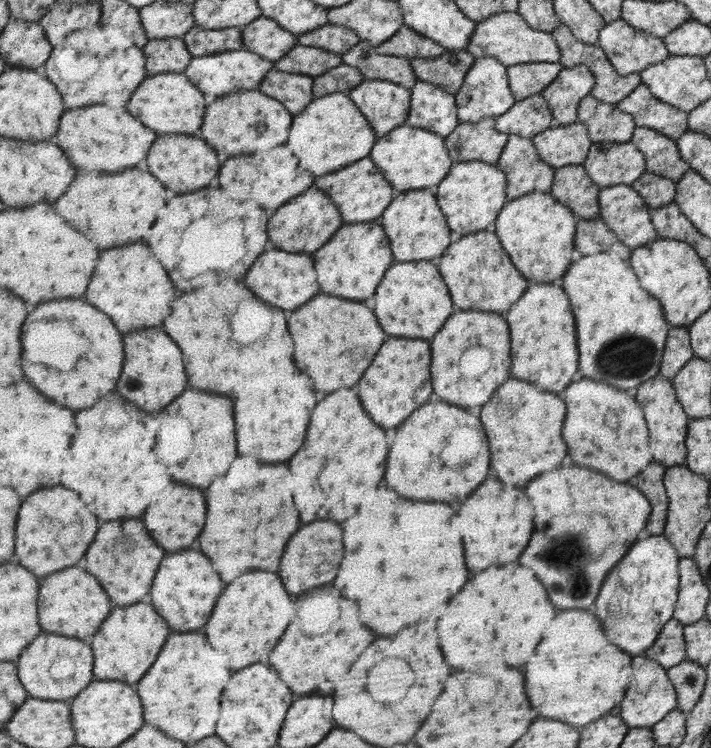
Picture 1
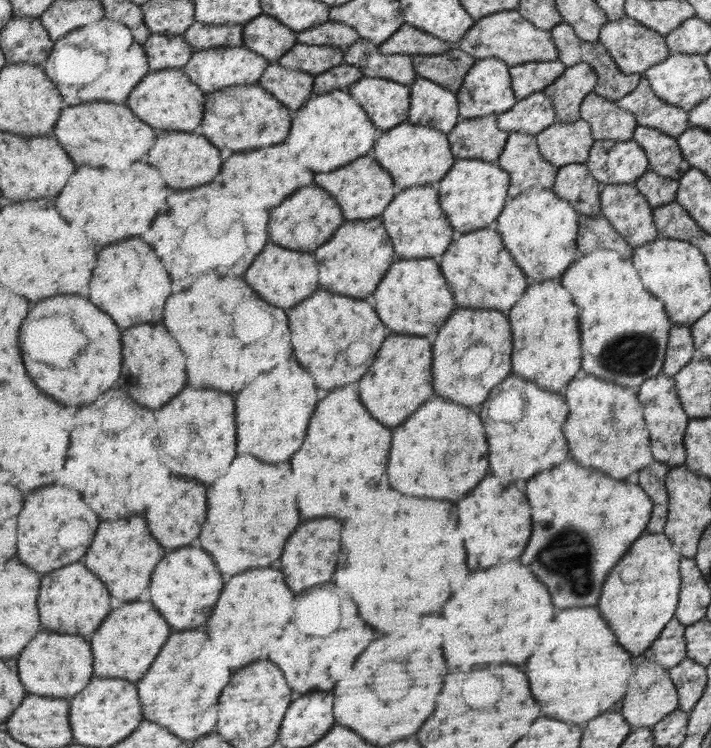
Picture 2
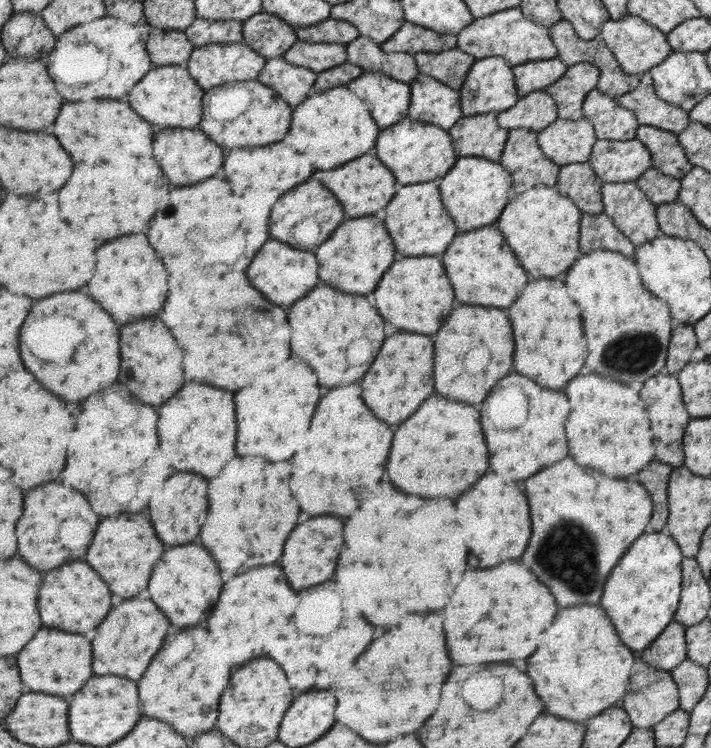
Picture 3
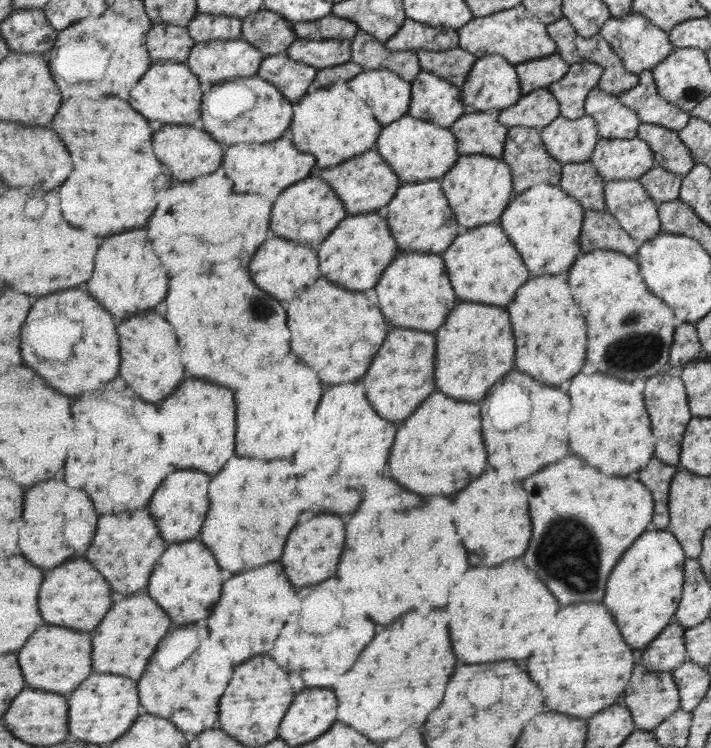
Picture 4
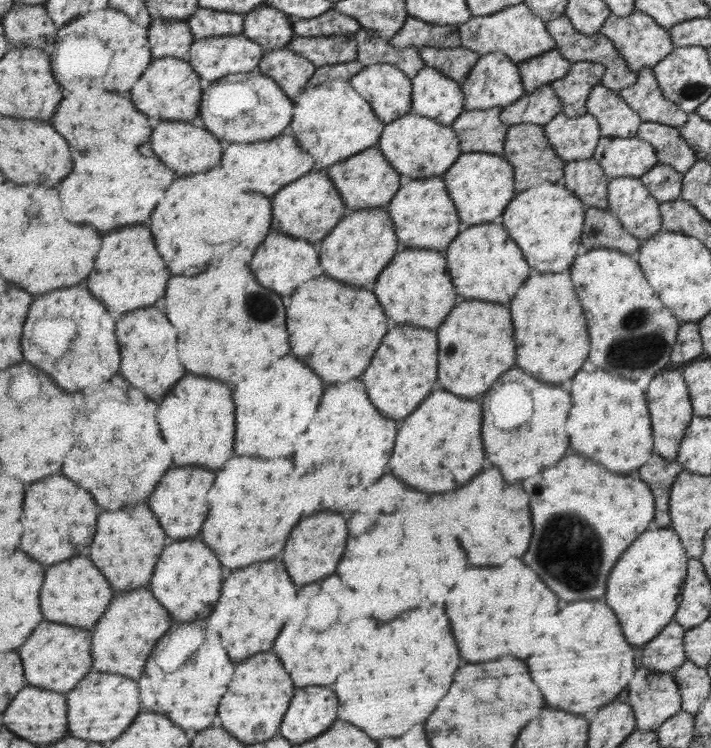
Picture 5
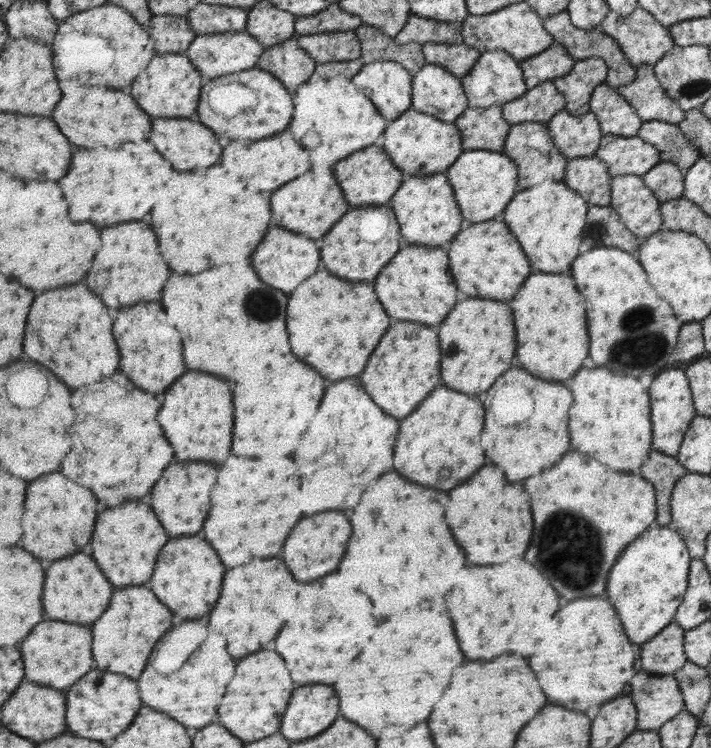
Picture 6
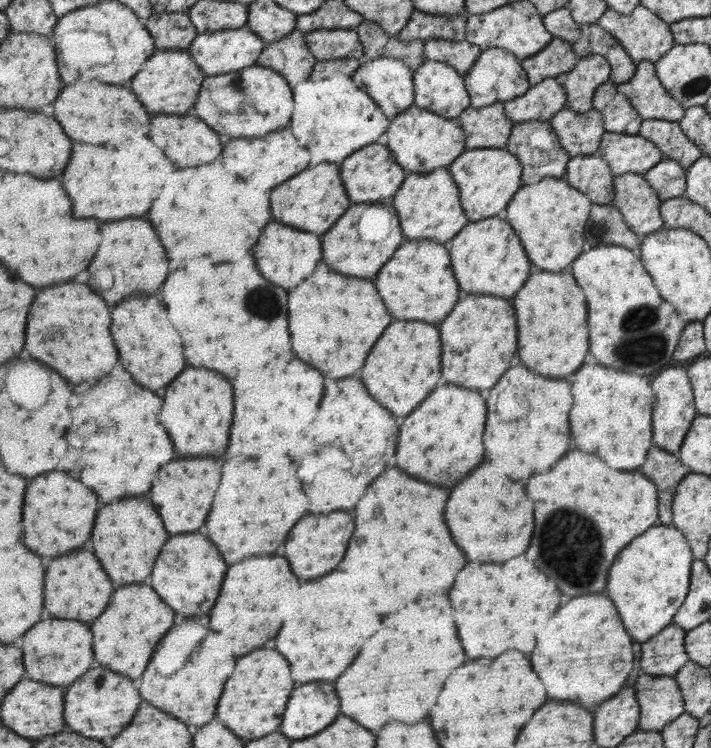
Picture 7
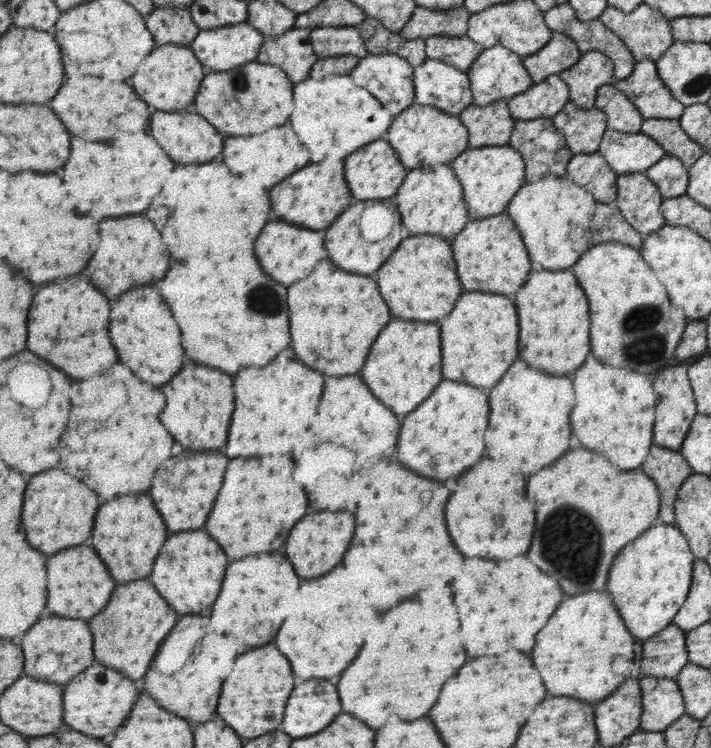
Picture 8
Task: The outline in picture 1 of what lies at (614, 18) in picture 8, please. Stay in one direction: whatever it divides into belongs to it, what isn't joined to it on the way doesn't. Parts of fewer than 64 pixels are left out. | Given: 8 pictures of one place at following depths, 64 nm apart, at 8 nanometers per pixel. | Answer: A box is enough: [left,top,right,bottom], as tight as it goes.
[598,18,669,75]

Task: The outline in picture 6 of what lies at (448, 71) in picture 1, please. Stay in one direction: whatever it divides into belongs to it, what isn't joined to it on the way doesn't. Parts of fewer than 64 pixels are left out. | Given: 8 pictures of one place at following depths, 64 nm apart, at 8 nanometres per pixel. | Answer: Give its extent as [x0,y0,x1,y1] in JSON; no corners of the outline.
[424,44,482,78]

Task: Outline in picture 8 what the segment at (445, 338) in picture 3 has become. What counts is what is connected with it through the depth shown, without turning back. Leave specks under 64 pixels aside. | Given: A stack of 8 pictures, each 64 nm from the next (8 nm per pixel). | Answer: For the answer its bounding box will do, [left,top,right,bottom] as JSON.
[441,292,519,389]

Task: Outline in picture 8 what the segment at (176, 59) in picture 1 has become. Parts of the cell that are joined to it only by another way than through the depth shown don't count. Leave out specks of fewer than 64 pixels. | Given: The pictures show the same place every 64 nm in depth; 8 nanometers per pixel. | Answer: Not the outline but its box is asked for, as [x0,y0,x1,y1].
[146,7,200,46]

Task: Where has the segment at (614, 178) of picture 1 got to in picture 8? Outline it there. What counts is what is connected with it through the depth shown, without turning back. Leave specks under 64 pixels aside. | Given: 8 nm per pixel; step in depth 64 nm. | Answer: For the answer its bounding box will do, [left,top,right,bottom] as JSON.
[598,128,665,175]

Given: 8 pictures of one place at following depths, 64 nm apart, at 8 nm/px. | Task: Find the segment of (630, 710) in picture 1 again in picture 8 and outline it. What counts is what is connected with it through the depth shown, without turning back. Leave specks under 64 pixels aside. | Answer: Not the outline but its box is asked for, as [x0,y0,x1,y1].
[637,675,686,732]

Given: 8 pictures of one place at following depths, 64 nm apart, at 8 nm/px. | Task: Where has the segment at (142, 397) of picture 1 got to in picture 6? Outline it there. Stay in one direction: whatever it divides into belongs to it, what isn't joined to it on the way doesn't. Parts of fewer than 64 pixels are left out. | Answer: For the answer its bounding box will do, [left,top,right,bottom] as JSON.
[113,302,187,394]

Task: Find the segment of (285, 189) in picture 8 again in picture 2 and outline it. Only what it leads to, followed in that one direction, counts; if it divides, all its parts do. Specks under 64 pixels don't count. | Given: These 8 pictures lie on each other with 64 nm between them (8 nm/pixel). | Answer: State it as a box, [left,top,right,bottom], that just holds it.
[269,186,346,252]

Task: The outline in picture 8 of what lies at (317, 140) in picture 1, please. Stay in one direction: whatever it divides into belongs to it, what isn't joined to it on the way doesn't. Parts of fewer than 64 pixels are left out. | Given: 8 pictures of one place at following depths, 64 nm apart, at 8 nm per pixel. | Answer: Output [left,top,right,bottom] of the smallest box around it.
[291,74,395,162]

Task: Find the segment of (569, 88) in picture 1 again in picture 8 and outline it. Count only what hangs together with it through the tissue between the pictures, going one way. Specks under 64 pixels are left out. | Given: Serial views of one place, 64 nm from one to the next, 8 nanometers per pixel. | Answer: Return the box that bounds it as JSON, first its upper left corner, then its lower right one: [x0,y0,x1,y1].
[558,50,615,110]

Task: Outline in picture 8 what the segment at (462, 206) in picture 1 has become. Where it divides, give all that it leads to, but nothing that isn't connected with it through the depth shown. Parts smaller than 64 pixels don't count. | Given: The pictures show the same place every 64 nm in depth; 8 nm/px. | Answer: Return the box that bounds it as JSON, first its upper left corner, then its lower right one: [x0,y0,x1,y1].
[451,145,526,219]

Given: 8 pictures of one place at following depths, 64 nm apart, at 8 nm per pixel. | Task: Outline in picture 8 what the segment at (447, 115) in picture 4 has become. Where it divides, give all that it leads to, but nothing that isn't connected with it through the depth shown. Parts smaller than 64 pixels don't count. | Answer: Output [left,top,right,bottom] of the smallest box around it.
[415,58,475,116]

